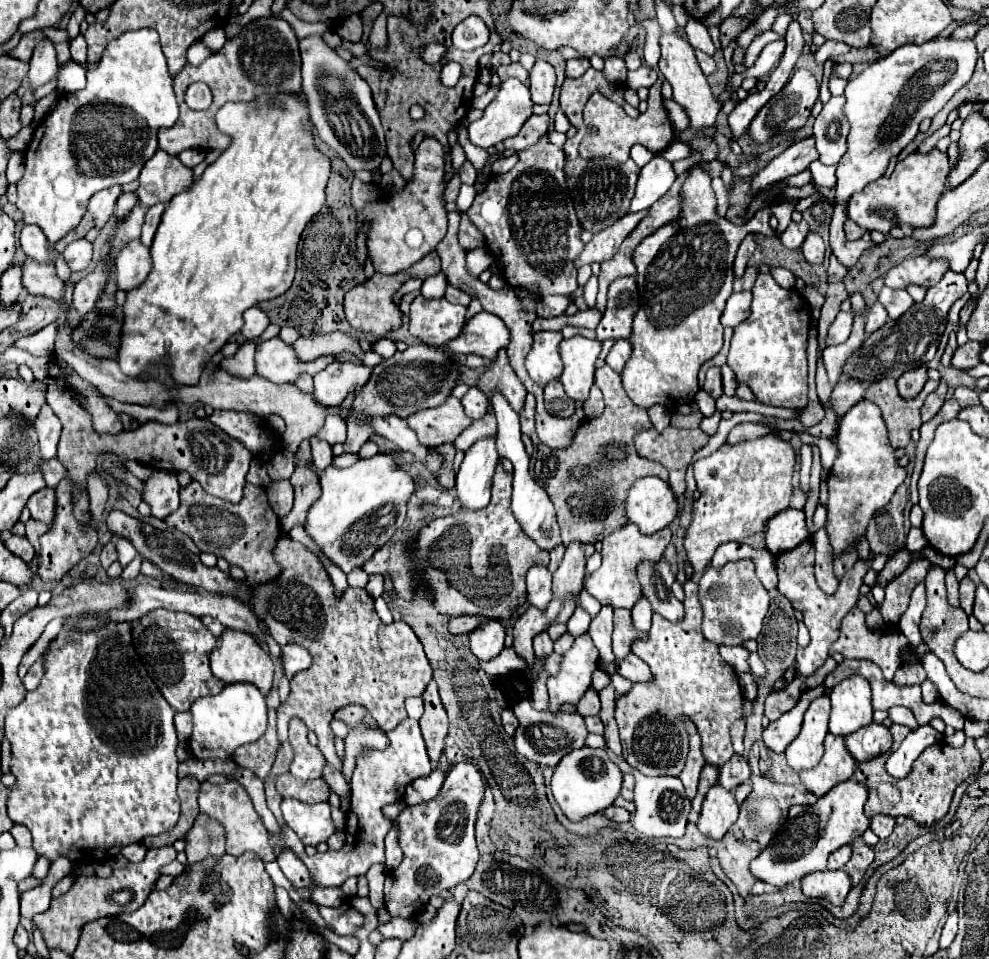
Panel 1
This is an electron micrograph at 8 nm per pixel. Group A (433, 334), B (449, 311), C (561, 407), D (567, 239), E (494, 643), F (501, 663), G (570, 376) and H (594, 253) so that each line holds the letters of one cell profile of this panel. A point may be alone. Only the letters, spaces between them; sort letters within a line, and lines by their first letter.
A B
C
D
E
F
G
H

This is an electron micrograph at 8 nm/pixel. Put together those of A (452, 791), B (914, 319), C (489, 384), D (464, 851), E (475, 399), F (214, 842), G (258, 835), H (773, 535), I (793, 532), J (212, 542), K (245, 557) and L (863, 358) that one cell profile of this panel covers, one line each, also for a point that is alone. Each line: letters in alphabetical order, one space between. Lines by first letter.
A D
B L
C
E
F
G
H I
J K

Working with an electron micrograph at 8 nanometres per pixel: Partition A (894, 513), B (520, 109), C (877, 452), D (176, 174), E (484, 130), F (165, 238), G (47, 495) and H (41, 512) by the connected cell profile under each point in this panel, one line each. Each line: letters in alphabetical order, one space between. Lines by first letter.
A
B E
C
D
F
G H

